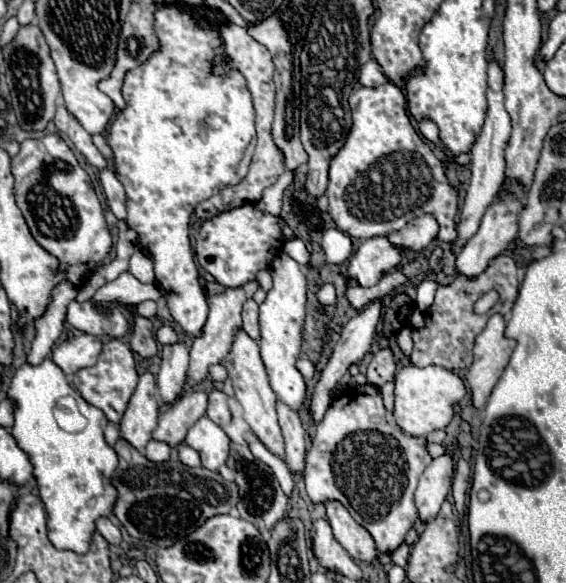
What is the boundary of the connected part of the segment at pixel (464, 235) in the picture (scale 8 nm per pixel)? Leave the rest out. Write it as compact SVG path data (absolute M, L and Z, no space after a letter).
M494 61L488 65L488 115L486 115L486 123L482 127L482 133L478 135L474 147L472 147L472 161L470 161L470 171L472 171L472 179L466 191L466 199L460 211L460 225L458 225L458 239L454 241L454 251L460 251L464 247L464 243L478 231L478 225L482 221L484 211L488 209L488 205L494 201L496 193L500 191L502 183L504 183L504 169L506 169L506 161L504 161L504 149L508 145L510 139L510 115L504 109L504 71L502 67Z

